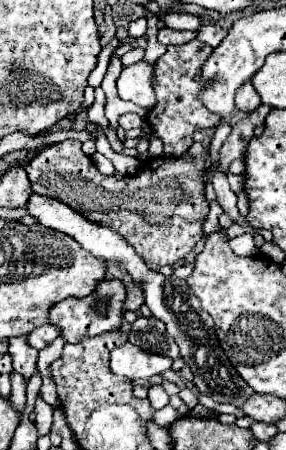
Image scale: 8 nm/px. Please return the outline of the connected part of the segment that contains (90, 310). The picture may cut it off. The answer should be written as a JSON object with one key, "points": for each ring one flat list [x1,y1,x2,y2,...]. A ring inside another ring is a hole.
{"points":[[103,278,97,284,93,296,85,296,85,300,77,300,77,298,61,300,59,304,55,304,51,308,49,316,51,316,51,324,61,328,61,336,67,342,77,344,83,336,99,336,103,332,111,332,111,330,121,328,121,324,123,324,123,302,125,302,123,282]]}

